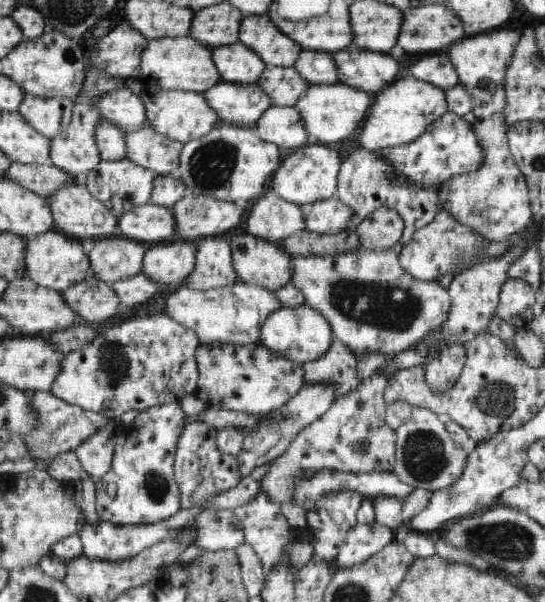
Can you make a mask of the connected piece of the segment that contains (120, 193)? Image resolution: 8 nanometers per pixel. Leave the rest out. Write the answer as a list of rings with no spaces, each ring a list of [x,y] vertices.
[[[128,157],[118,161],[101,160],[83,177],[83,184],[99,202],[111,210],[116,218],[126,212],[151,203],[153,182],[156,175],[153,170],[141,167]]]

